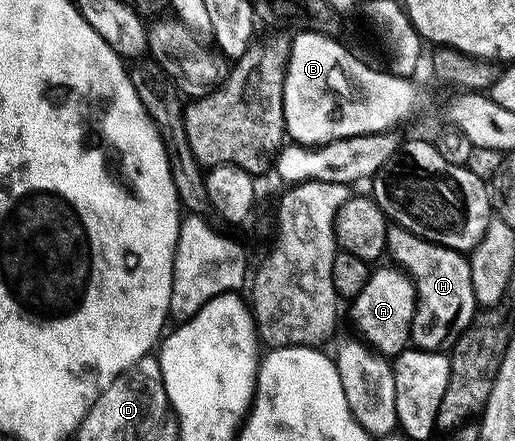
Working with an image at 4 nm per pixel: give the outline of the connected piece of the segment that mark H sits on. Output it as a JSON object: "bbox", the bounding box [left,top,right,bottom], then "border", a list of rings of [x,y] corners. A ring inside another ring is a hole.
{"bbox":[386,226,478,352],"border":[[[395,226],[388,231],[386,250],[397,260],[393,261],[407,272],[416,287],[416,316],[412,320],[411,343],[427,352],[439,352],[455,344],[478,311],[474,282],[470,282],[468,256]]]}

